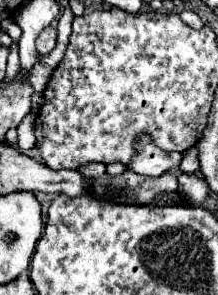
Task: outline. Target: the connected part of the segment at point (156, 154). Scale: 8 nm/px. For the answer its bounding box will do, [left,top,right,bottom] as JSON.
[127,138,183,176]

